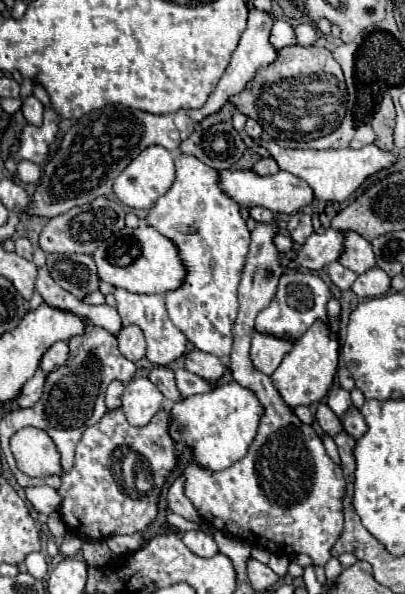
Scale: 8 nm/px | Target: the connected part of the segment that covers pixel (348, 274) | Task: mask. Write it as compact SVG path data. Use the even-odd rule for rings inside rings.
M333 261L327 265L327 273L331 277L331 281L339 287L339 289L349 289L353 285L353 281L357 279L357 275L353 271L349 271L347 267L343 267L339 261Z

